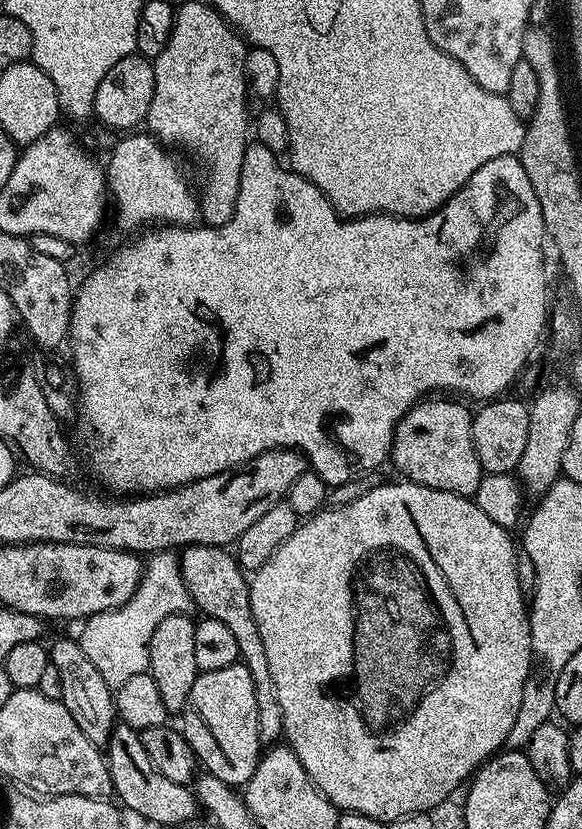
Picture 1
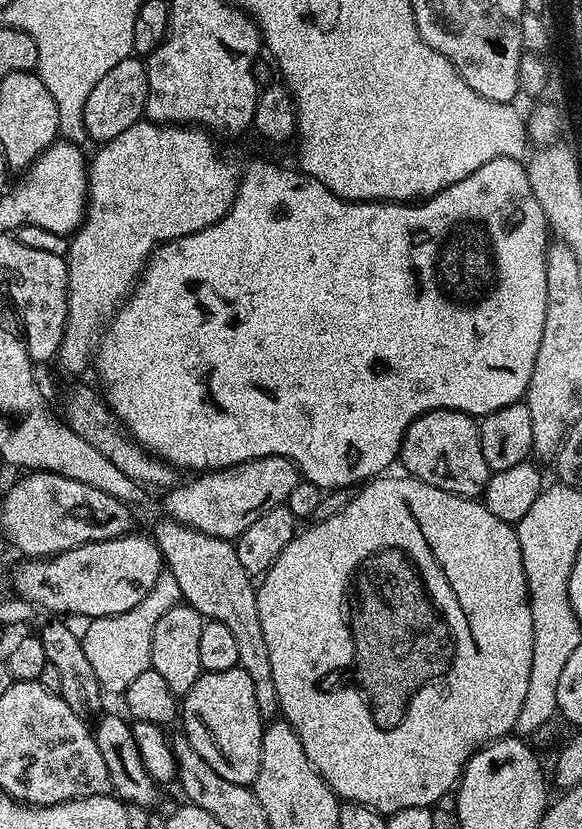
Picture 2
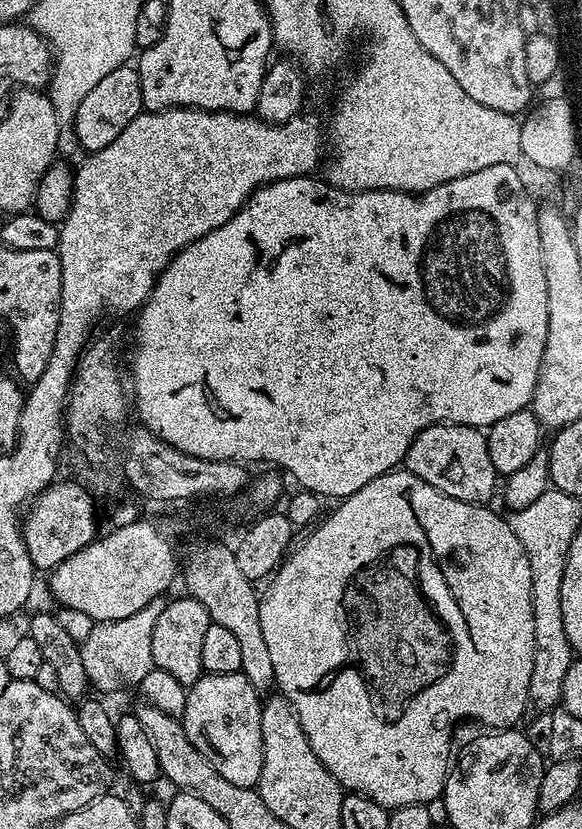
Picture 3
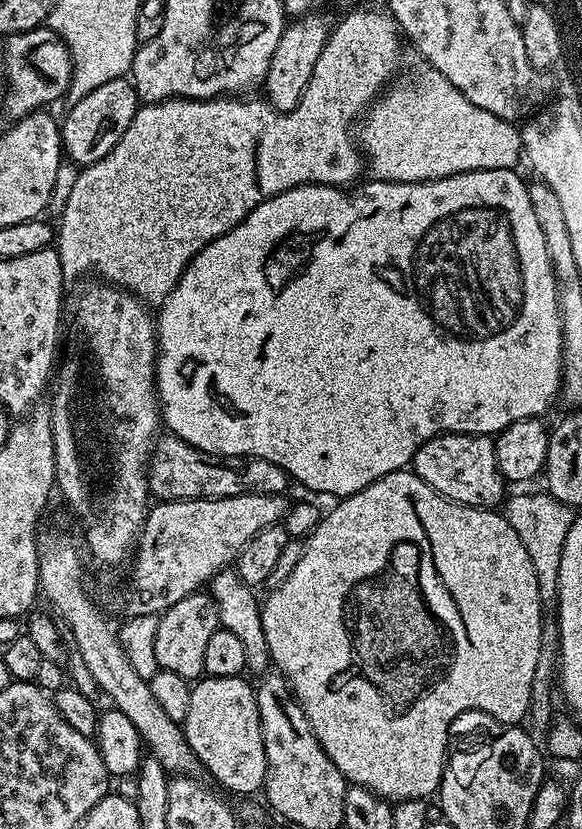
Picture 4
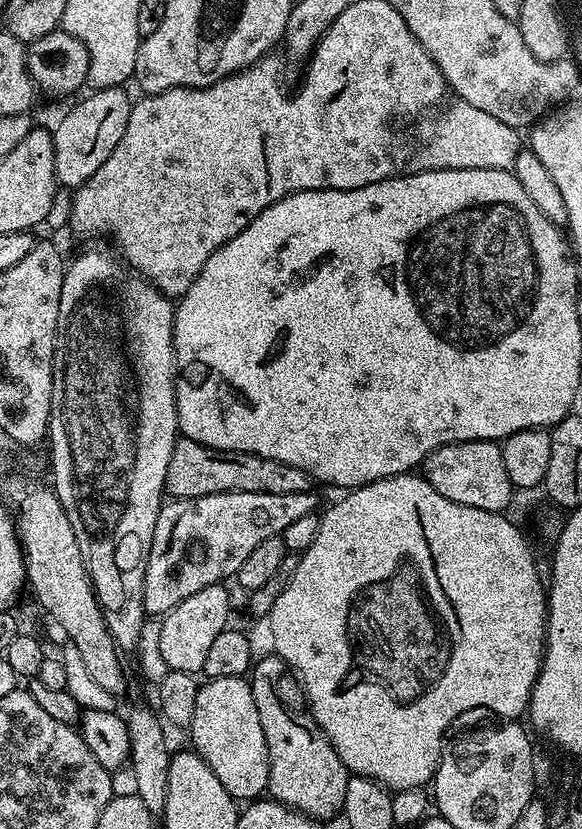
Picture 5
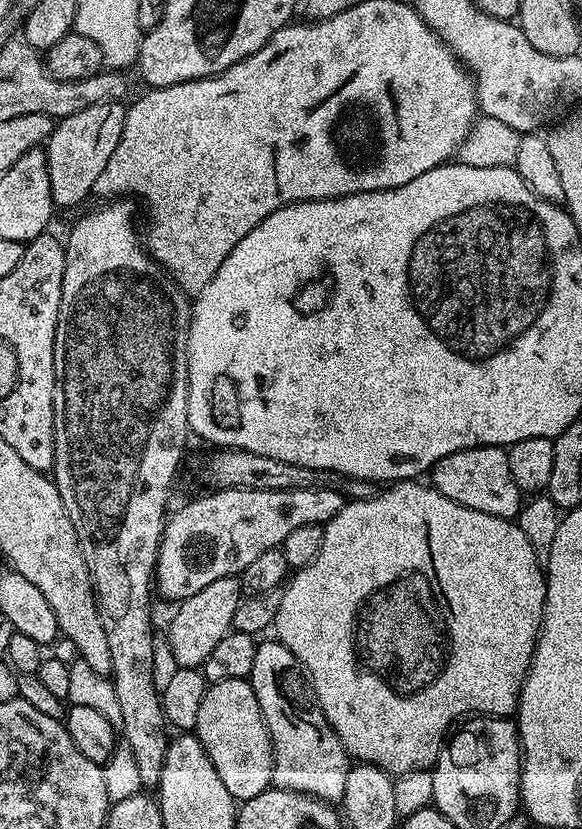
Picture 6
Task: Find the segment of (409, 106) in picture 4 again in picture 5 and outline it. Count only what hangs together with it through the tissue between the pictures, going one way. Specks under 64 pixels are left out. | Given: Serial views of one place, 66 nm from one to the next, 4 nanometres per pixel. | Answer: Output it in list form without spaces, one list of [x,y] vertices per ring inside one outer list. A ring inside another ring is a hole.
[[[456,102],[453,108],[436,116],[420,132],[420,164],[424,170],[434,168],[493,168],[511,169],[518,158],[522,141],[517,129],[498,122],[491,114],[486,114],[474,106]]]

